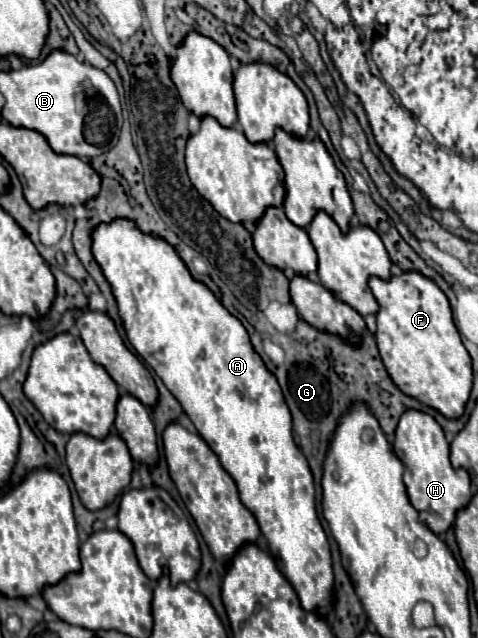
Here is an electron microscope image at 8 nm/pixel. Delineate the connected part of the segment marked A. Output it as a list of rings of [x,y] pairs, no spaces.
[[[132,220],[100,224],[92,234],[92,252],[112,286],[130,344],[182,404],[198,434],[236,482],[242,504],[258,520],[270,556],[296,590],[302,608],[326,616],[332,610],[334,600],[334,574],[330,546],[316,514],[314,478],[304,454],[294,444],[292,416],[282,390],[274,374],[266,370],[262,358],[254,352],[248,332],[202,282],[196,282],[190,276],[188,268],[168,242],[144,234]]]

